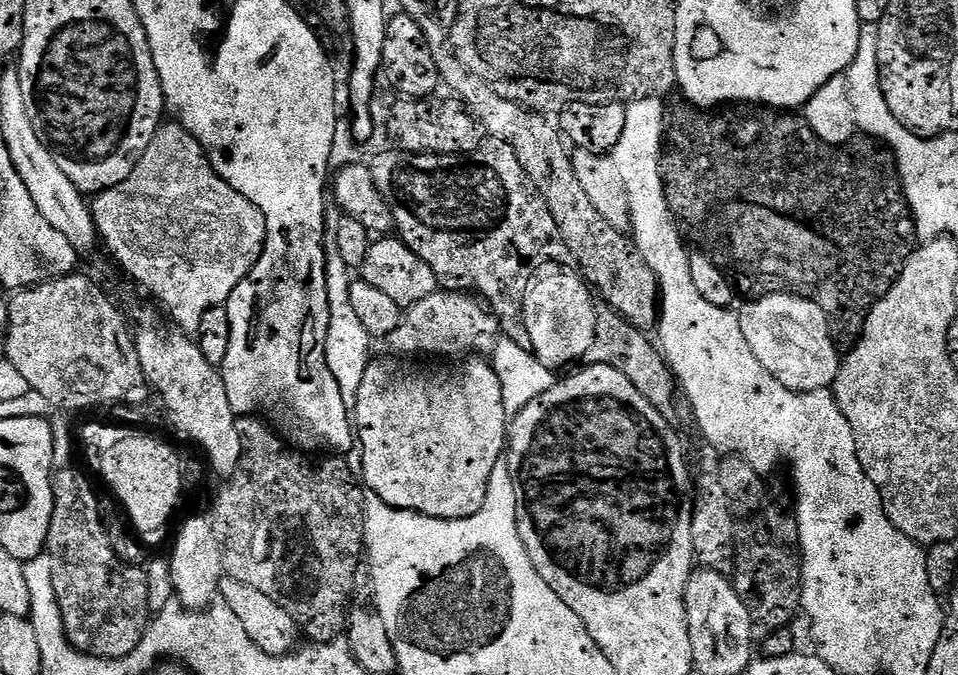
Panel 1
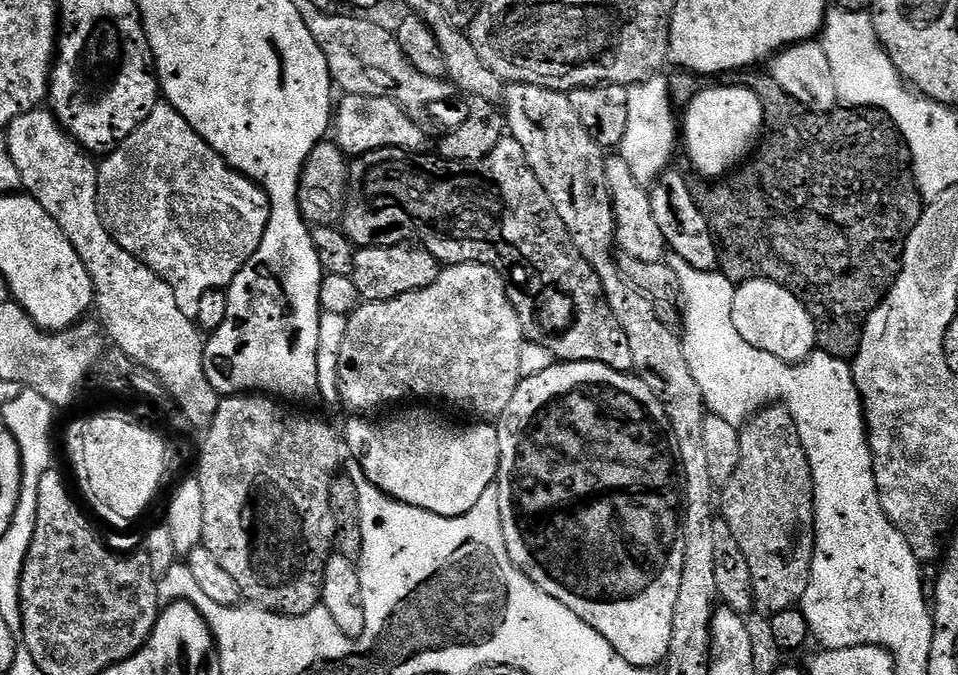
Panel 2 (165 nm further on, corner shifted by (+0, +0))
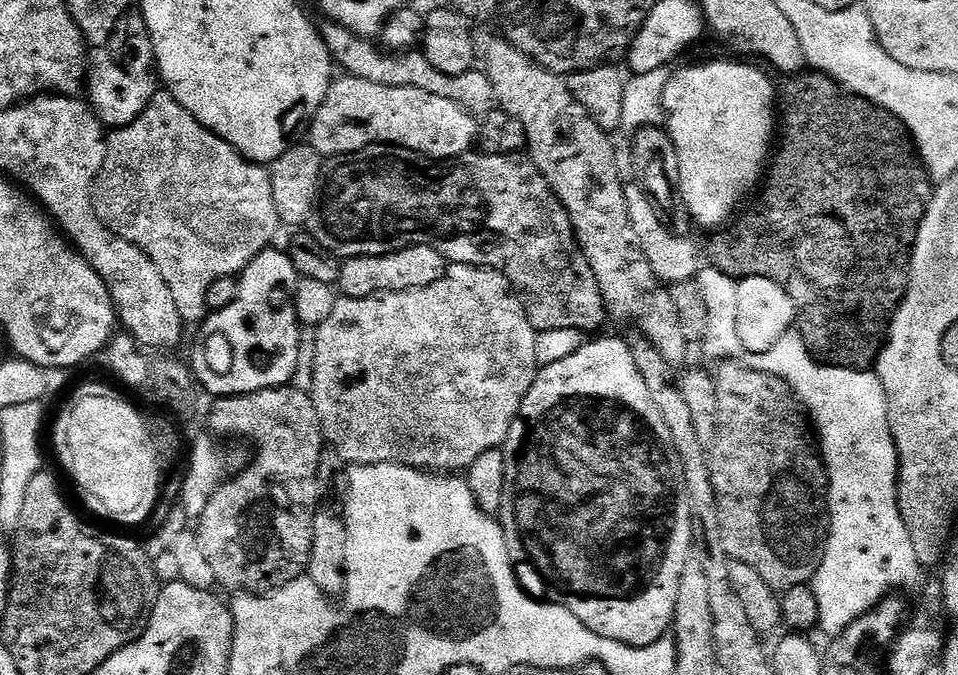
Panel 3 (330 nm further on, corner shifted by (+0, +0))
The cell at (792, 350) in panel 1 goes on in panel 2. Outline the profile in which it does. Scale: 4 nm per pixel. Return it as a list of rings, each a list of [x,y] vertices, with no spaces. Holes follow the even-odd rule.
[[[745,280],[732,294],[732,317],[738,334],[750,346],[774,354],[787,364],[799,364],[817,351],[816,327],[806,306],[790,290],[769,280]]]

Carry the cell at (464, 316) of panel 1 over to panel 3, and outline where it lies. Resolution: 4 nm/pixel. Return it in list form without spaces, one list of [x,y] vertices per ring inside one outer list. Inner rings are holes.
[[[452,264],[448,269],[448,275],[430,286],[422,286],[414,290],[402,290],[401,292],[379,292],[366,298],[350,298],[349,296],[344,296],[343,298],[337,299],[330,318],[326,318],[326,322],[318,325],[316,329],[316,340],[310,349],[310,381],[312,380],[310,395],[314,406],[318,410],[318,418],[322,422],[325,441],[327,441],[331,448],[338,450],[338,454],[342,454],[342,458],[349,466],[355,466],[357,464],[404,464],[408,468],[427,470],[432,474],[456,474],[461,470],[467,470],[474,462],[474,458],[478,458],[478,454],[486,454],[486,450],[500,448],[503,445],[504,439],[510,434],[510,426],[514,422],[514,418],[518,414],[518,410],[522,406],[522,402],[526,398],[530,386],[536,381],[536,373],[538,371],[538,365],[536,363],[537,335],[536,329],[530,324],[530,318],[527,317],[526,310],[523,309],[522,302],[519,301],[519,298],[515,294],[512,283],[501,272],[495,272],[492,268],[487,267],[479,268],[476,264]]]

